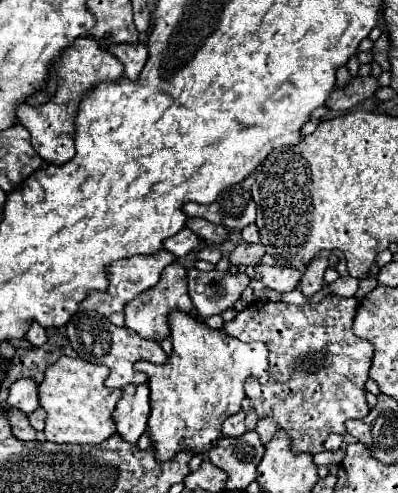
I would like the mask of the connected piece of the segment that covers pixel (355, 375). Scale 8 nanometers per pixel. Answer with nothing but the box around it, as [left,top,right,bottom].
[222,295,374,453]

